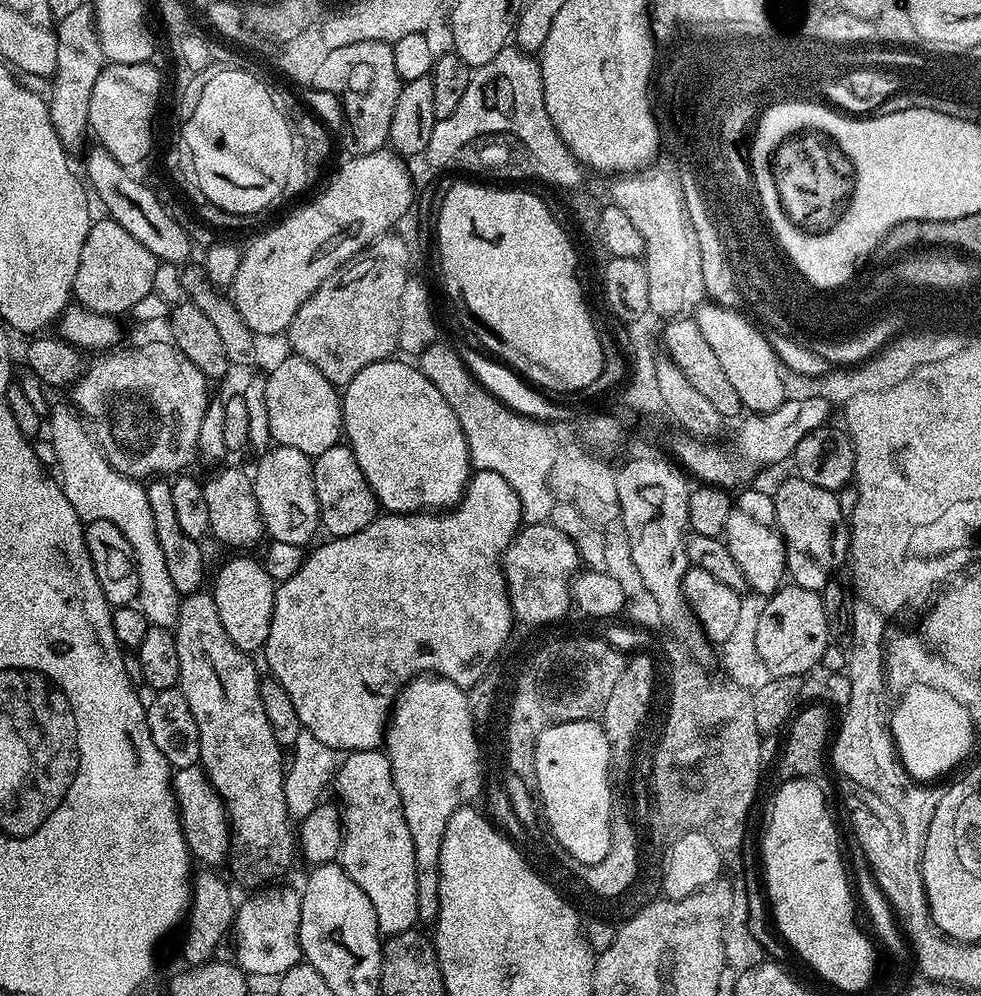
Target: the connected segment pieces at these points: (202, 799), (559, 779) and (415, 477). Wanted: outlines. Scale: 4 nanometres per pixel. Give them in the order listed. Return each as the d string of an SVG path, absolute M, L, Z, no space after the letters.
M177 768L172 773L172 794L176 797L176 806L180 809L180 828L188 843L188 851L204 866L220 866L227 861L230 833L228 830L228 812L222 798L208 781L203 768Z
M596 718L550 724L536 739L534 788L543 819L548 819L546 828L568 854L583 864L601 862L610 849L614 799L608 767L612 759L614 753L604 725Z
M396 359L379 360L370 366L366 366L366 370L354 374L352 381L343 389L343 435L346 437L348 447L352 449L358 466L362 466L362 474L366 474L366 480L370 482L370 490L374 490L377 505L385 513L403 514L406 512L447 510L464 497L464 487L468 484L470 465L468 463L466 434L462 434L462 425L459 424L454 410L450 410L450 402L446 402L446 398L442 398L442 393L435 388L434 382L430 382L430 378L426 378L426 374L422 374L415 363L409 362L407 359L404 359L405 361Z

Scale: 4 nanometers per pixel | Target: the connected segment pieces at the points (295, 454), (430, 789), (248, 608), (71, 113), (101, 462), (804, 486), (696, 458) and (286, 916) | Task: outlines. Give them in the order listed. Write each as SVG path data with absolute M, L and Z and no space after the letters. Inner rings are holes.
M282 445L269 448L257 460L260 461L256 464L252 485L258 498L258 510L262 514L265 533L278 542L307 545L307 540L320 528L320 507L318 498L314 494L314 478L312 477L313 457L307 456L300 450L291 449L290 446Z
M431 674L418 676L400 689L386 729L386 751L394 786L398 786L402 814L406 814L410 842L414 842L414 882L418 882L416 918L421 925L435 925L440 901L442 834L445 833L446 822L459 808L465 807L458 794L458 776L464 776L464 764L474 764L476 760L471 731L472 715L463 709L458 718L456 712L456 706L464 708L467 704L465 689L454 682Z
M236 554L233 560L228 560L216 572L216 581L212 584L212 596L210 592L210 600L214 603L214 611L218 614L218 618L222 618L222 627L226 629L226 634L230 634L230 642L234 642L234 646L238 646L238 650L249 654L256 654L261 651L268 637L268 627L272 621L274 614L274 602L276 601L277 581L270 578L270 574L263 566L259 559L251 560L248 556L240 556L244 554Z
M86 2L69 16L57 21L56 41L58 57L55 74L50 78L53 86L50 94L48 93L48 113L54 125L54 134L58 134L64 149L69 154L76 154L80 147L85 147L84 139L89 139L90 96L93 94L98 74L106 67L91 3Z
M55 401L49 407L48 420L48 438L54 443L54 450L57 451L58 478L67 501L74 507L83 523L100 520L114 522L114 526L126 535L126 540L134 550L135 564L138 566L137 607L147 618L149 625L173 629L182 597L167 572L166 558L163 557L162 546L158 541L153 510L149 499L146 498L143 483L122 475L110 466L104 452L89 434L83 419L67 401Z
M795 474L789 475L789 480L784 480L777 486L774 491L774 499L776 502L776 523L781 532L784 534L784 549L788 555L788 570L787 575L790 577L791 583L796 584L799 588L806 590L814 590L818 593L823 593L826 582L830 582L837 575L836 572L840 567L845 567L846 561L850 556L850 524L849 521L842 514L842 510L838 506L838 495L830 490L822 490L822 486L814 486L814 482L806 482L801 476Z
M800 396L797 400L786 398L778 410L770 410L763 414L752 414L747 417L749 420L741 419L739 421L740 429L732 436L732 445L729 448L723 448L720 442L705 442L703 439L696 439L692 435L681 435L681 440L676 444L676 456L681 469L689 477L697 476L695 479L701 484L714 484L717 488L735 489L735 484L739 480L744 480L747 476L755 474L759 468L764 468L767 464L780 464L787 461L794 454L794 446L806 438L814 430L825 427L828 420L828 404L820 396Z
M273 885L268 886L263 889L259 889L258 891L255 891L254 893L251 893L249 896L250 898L246 899L240 906L237 907L237 910L235 911L234 917L233 917L233 927L232 927L232 934L233 937L236 936L236 957L234 957L235 963L241 970L249 974L272 974L276 976L280 976L282 973L284 973L286 970L291 968L291 966L294 966L296 964L301 963L301 960L303 959L303 952L300 948L300 922L301 922L301 902L300 902L300 895L299 891L297 889L292 888L280 888L281 885Z

